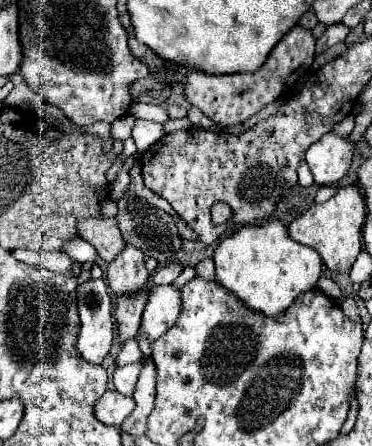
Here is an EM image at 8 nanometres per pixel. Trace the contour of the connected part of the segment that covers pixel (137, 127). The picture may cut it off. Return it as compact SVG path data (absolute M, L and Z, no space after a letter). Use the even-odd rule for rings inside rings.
M137 119L133 125L133 133L131 137L137 143L139 151L147 151L151 145L155 145L155 141L159 141L163 137L163 127L155 121L145 121L145 119Z

